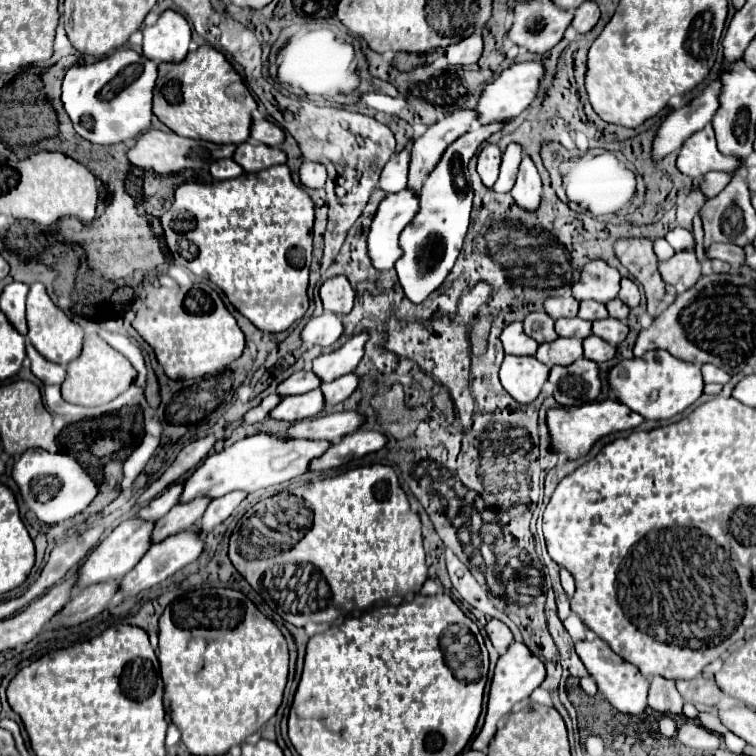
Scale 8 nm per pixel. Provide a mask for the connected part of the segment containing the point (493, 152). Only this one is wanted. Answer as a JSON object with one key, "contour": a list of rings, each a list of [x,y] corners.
{"contour":[[[498,145],[484,147],[478,155],[478,173],[480,173],[480,179],[486,187],[494,185],[494,181],[498,177],[498,167],[500,167],[500,149],[498,149]]]}

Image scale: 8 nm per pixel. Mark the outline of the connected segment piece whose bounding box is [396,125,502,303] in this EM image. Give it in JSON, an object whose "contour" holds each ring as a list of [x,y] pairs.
{"contour":[[[484,125],[470,129],[462,137],[458,137],[442,155],[434,171],[428,175],[426,183],[420,191],[420,211],[416,217],[406,225],[400,235],[402,257],[396,263],[398,281],[412,303],[422,303],[434,289],[442,285],[454,261],[462,249],[464,235],[470,223],[470,209],[472,209],[472,187],[470,187],[470,173],[468,161],[476,153],[478,145],[486,141],[492,133],[496,133],[502,125]]]}

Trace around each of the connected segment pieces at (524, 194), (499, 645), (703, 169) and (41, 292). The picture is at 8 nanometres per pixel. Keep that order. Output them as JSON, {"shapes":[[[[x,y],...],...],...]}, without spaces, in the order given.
{"shapes":[[[[526,153],[522,157],[518,177],[516,177],[516,183],[514,183],[510,193],[512,193],[514,201],[524,209],[536,209],[538,203],[540,203],[540,195],[542,195],[540,175],[536,171],[534,161]]],[[[492,619],[486,625],[486,633],[488,633],[488,639],[492,641],[492,645],[494,645],[494,649],[498,653],[504,653],[510,647],[510,643],[514,641],[512,639],[512,631],[502,621],[496,621],[496,619]]],[[[706,125],[702,131],[686,139],[676,161],[676,167],[686,177],[696,181],[702,181],[708,171],[722,171],[734,175],[740,165],[742,161],[734,159],[734,155],[722,155],[718,151],[712,125]]],[[[42,283],[30,285],[28,301],[26,301],[26,319],[28,319],[28,339],[36,347],[42,357],[48,361],[54,361],[58,365],[68,365],[74,361],[80,351],[82,351],[82,339],[84,339],[84,329],[72,321],[60,307],[52,303],[52,299],[46,293],[46,287]]]]}

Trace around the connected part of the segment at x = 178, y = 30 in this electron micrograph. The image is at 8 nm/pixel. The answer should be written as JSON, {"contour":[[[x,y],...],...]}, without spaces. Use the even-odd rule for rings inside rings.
{"contour":[[[164,11],[160,19],[152,25],[142,29],[144,35],[144,55],[152,59],[154,63],[164,63],[164,61],[182,61],[188,53],[190,45],[190,23],[184,19],[182,13],[178,11]]]}

